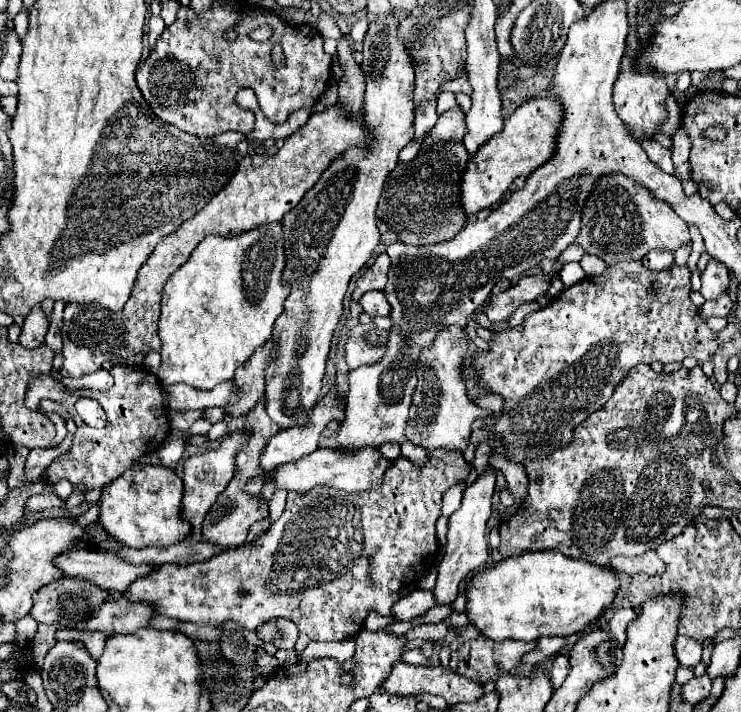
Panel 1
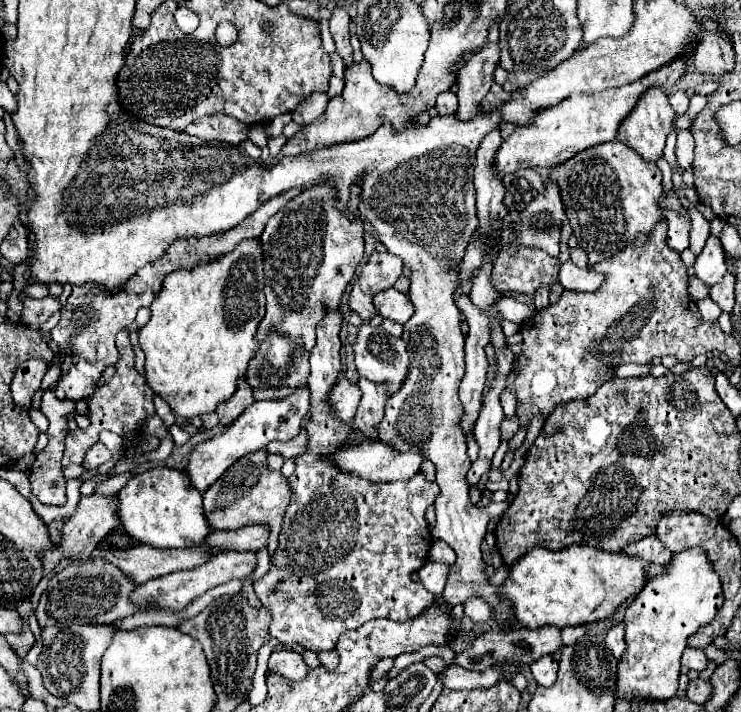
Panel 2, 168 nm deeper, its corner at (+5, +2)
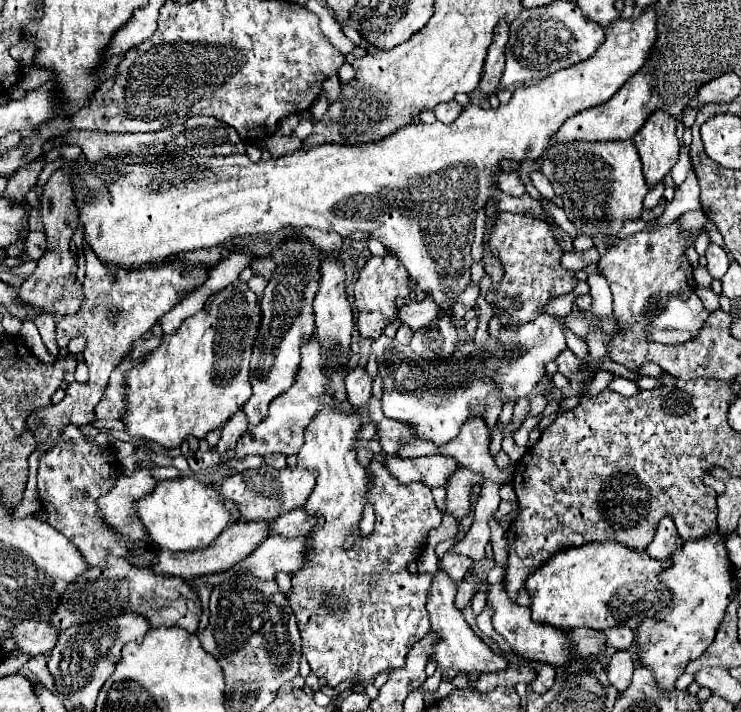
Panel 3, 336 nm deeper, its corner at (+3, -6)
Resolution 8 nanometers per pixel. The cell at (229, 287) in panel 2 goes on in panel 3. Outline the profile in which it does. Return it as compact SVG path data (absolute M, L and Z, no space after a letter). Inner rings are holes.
M235 281L231 287L217 293L209 309L205 307L205 311L185 319L175 335L163 335L161 345L147 353L145 359L125 375L127 409L121 421L129 437L153 441L165 449L175 449L189 437L205 439L209 431L221 427L231 415L235 415L235 411L239 411L251 397L249 359L259 321L257 295L247 287L247 283Z

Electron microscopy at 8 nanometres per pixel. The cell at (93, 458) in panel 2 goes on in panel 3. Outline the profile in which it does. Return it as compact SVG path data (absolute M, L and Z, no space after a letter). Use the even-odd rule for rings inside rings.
M71 425L63 429L53 451L41 455L39 459L37 483L41 505L47 511L47 523L61 531L83 553L89 565L105 567L109 555L127 559L133 549L133 541L113 535L115 531L103 523L103 517L97 509L97 499L111 491L111 487L115 487L115 479L119 477L121 465L113 445L97 445L91 437L85 437L77 427Z

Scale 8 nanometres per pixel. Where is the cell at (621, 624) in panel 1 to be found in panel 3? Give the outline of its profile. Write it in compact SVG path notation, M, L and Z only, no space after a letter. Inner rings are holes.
M615 651L611 655L611 665L607 667L607 679L617 689L617 695L621 695L629 687L633 671L635 667L629 651Z

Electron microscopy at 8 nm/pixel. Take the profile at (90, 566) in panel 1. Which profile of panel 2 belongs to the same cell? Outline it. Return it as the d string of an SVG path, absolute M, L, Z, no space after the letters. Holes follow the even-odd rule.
M135 545L131 549L95 549L95 553L91 555L91 559L109 559L115 567L121 567L121 571L125 571L125 575L129 575L129 579L133 579L133 583L141 585L149 579L155 579L155 577L163 577L163 575L169 575L169 573L175 573L175 571L183 571L183 569L193 569L193 567L199 567L205 563L205 559L209 559L209 549L205 547L189 547L189 549L155 549L155 547L149 547L149 545Z

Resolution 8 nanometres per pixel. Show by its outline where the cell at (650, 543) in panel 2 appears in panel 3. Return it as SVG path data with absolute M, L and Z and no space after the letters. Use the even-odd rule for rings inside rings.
M663 517L659 521L655 539L649 543L649 547L645 549L653 559L669 559L673 555L673 551L677 549L679 543L679 533L677 527L673 523L671 517Z

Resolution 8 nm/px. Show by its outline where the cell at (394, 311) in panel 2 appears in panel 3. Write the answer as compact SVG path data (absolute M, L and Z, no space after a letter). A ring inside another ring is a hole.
M429 297L419 301L419 303L409 303L409 305L399 309L401 323L411 327L413 331L427 327L429 323L433 323L439 317L443 317L443 309L435 301L431 301Z

